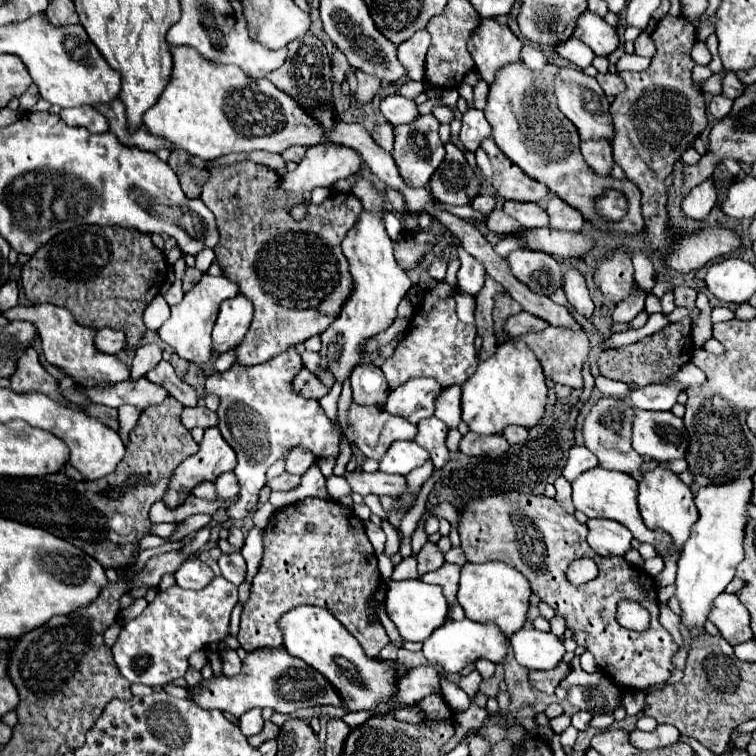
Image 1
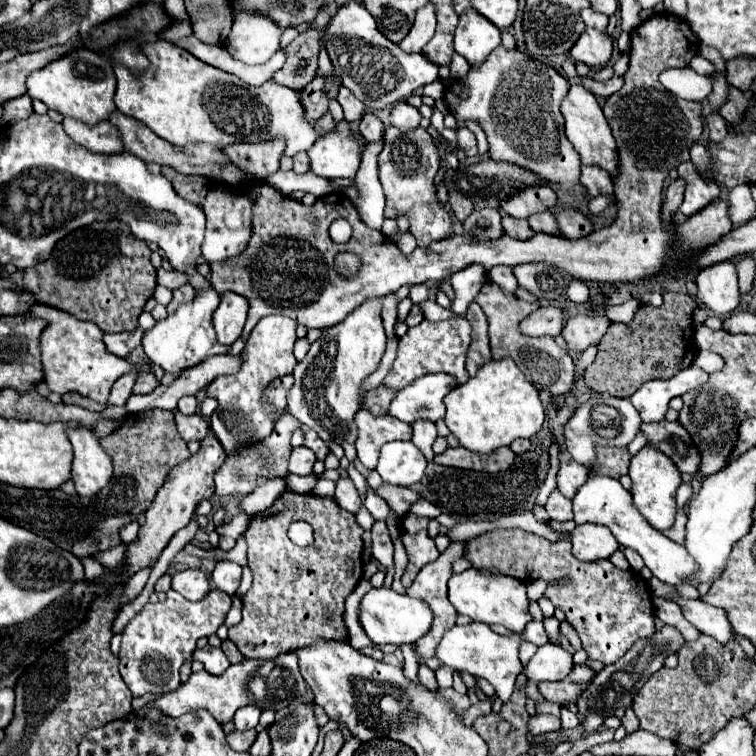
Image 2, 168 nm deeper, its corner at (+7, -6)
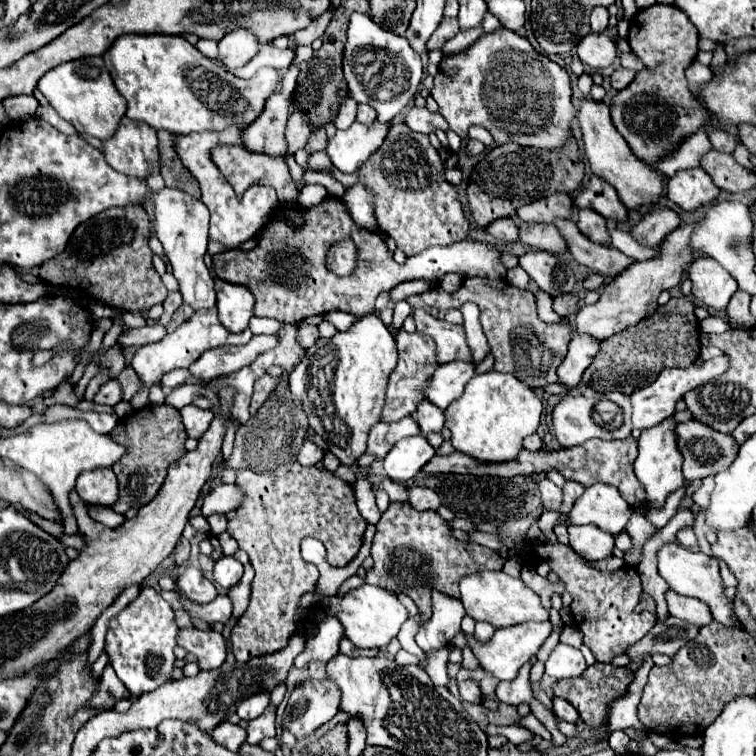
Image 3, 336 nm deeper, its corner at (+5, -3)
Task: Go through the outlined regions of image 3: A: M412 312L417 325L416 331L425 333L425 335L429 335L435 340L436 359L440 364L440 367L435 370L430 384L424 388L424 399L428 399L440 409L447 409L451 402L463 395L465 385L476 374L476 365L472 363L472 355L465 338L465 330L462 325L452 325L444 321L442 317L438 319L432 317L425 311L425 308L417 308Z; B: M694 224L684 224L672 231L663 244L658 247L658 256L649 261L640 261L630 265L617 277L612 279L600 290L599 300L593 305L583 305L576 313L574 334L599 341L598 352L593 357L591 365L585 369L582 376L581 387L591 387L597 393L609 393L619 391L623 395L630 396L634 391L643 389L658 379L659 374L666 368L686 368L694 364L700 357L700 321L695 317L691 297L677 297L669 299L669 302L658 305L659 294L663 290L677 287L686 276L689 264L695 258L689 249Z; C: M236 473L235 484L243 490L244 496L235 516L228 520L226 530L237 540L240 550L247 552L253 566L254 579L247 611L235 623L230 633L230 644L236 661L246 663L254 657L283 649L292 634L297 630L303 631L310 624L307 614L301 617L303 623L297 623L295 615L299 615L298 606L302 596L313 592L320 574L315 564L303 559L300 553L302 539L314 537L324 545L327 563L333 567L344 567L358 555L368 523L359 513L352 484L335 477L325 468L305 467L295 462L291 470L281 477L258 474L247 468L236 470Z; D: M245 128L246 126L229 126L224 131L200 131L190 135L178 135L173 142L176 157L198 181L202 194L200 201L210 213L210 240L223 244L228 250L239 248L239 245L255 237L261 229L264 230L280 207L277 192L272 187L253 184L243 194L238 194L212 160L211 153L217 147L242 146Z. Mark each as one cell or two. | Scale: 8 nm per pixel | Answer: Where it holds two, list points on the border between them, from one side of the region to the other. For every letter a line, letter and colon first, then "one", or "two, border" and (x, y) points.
A: two, border (471, 362), (459, 359), (440, 364)
B: two, border (658, 305), (651, 314), (639, 322), (599, 342)
C: one
D: one

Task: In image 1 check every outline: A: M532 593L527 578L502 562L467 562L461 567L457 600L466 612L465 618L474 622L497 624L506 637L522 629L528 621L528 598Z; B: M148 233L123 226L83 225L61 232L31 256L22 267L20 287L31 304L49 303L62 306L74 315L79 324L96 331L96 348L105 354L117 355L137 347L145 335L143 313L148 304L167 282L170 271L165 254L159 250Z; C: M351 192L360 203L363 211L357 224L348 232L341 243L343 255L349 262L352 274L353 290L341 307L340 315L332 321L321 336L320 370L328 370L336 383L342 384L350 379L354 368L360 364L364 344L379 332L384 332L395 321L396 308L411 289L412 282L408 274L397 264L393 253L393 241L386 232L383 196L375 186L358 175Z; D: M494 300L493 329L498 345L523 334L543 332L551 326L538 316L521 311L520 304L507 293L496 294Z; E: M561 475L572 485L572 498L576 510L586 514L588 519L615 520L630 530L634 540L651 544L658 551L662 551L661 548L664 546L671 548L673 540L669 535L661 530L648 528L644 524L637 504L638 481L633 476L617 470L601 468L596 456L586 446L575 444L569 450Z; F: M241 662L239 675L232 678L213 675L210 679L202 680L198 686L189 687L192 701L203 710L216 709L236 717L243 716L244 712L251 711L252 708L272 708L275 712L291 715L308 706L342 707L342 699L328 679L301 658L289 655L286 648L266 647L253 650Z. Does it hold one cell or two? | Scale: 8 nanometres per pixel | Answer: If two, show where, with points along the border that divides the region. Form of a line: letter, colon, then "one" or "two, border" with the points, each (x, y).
A: one
B: two, border (97, 330), (105, 326), (120, 330), (125, 335), (127, 349)
C: one
D: two, border (521, 311), (511, 315), (503, 323), (503, 328), (514, 337)
E: two, border (598, 465), (583, 471), (571, 483)
F: one

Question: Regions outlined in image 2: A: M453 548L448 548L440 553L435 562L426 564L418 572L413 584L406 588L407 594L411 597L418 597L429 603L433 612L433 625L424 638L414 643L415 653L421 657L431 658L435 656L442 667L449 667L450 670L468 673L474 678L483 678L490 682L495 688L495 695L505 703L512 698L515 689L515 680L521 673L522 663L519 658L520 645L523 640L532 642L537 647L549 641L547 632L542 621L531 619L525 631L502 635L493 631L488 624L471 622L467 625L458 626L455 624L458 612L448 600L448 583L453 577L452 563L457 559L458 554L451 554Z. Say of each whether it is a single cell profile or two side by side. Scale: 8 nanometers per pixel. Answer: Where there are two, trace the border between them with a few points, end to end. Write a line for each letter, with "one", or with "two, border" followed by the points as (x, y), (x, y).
A: two, border (455, 625), (440, 638), (433, 651), (434, 655)

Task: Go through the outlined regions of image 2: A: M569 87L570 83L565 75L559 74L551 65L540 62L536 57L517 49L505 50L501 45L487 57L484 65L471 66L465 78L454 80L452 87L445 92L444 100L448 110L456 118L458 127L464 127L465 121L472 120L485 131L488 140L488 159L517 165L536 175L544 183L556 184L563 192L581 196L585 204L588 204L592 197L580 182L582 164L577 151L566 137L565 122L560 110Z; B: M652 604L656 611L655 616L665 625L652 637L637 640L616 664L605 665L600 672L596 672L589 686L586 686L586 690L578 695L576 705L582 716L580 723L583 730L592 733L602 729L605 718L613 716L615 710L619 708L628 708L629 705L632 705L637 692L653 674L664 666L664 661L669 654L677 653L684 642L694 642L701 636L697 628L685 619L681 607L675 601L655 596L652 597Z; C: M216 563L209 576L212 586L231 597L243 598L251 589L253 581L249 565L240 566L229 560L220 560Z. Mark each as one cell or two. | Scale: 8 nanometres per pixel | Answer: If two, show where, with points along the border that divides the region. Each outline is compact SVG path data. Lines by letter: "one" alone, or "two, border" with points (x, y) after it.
A: one
B: two, border (665, 625), (673, 625), (686, 641)
C: two, border (242, 566), (241, 579), (236, 588), (235, 595)

